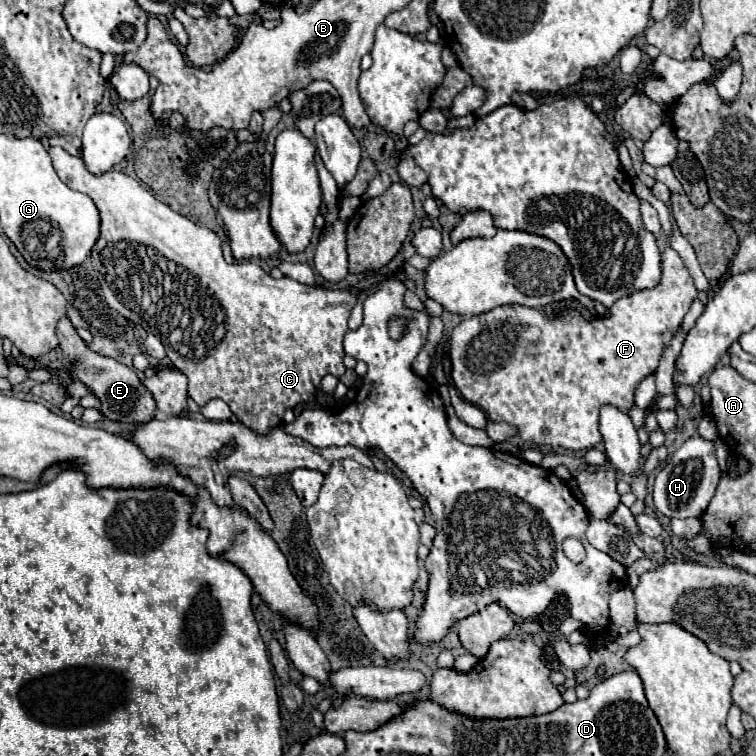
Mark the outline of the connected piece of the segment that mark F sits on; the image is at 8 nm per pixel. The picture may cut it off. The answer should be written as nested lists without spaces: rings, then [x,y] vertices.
[[[632,179],[634,193],[638,199],[650,203],[660,217],[662,223],[662,237],[660,237],[660,251],[662,251],[662,281],[654,289],[636,291],[630,297],[618,299],[606,315],[584,319],[578,309],[564,307],[554,311],[554,315],[524,307],[524,305],[502,305],[488,313],[462,319],[452,331],[452,379],[456,389],[462,397],[480,407],[490,421],[504,421],[516,427],[518,435],[536,445],[550,445],[562,447],[568,451],[584,451],[592,449],[602,441],[598,429],[600,407],[614,405],[620,411],[628,413],[634,405],[634,391],[636,385],[652,375],[660,363],[660,351],[668,345],[668,339],[676,335],[684,315],[688,313],[692,301],[698,297],[698,289],[692,283],[692,277],[680,259],[680,255],[670,247],[672,235],[672,221],[668,207],[658,201],[652,191],[638,179]]]

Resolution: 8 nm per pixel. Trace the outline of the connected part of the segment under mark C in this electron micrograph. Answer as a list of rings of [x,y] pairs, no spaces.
[[[50,147],[50,157],[54,163],[54,169],[58,173],[58,177],[74,191],[86,193],[88,197],[92,197],[92,201],[96,203],[98,211],[100,211],[100,221],[102,221],[102,231],[98,237],[98,243],[92,249],[90,261],[92,267],[98,275],[98,281],[102,285],[102,295],[104,301],[108,303],[108,307],[112,307],[114,311],[118,311],[120,315],[124,315],[126,319],[130,319],[132,323],[140,325],[142,329],[146,329],[148,333],[156,335],[164,347],[166,347],[166,355],[172,361],[172,365],[176,369],[180,369],[186,377],[188,377],[188,395],[202,407],[206,405],[212,397],[218,397],[222,401],[228,403],[228,407],[232,409],[232,413],[238,417],[240,423],[244,423],[248,429],[264,435],[270,429],[278,427],[282,423],[284,417],[284,409],[294,409],[300,403],[308,403],[314,399],[316,389],[320,387],[320,381],[326,373],[332,373],[336,377],[344,375],[344,365],[342,365],[342,357],[344,357],[344,349],[342,349],[342,339],[348,331],[348,317],[350,311],[356,303],[356,295],[352,295],[346,289],[326,289],[326,287],[308,287],[302,285],[290,277],[282,277],[282,279],[274,279],[270,273],[262,271],[262,267],[254,261],[240,261],[240,263],[232,263],[228,265],[222,257],[222,247],[220,247],[220,239],[214,231],[206,229],[206,227],[198,227],[192,221],[188,221],[186,217],[182,217],[180,213],[172,211],[168,205],[160,203],[148,189],[144,189],[134,177],[122,173],[122,171],[106,171],[104,175],[92,175],[86,169],[86,163],[80,155],[70,155],[68,151],[64,151],[62,147]]]

